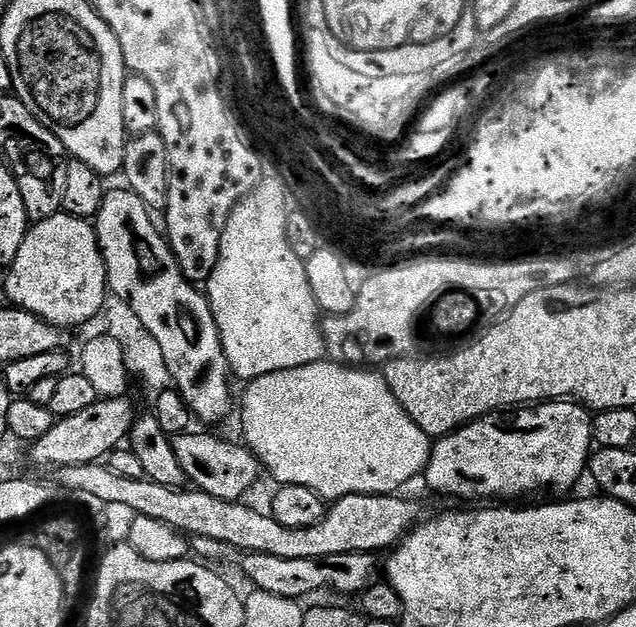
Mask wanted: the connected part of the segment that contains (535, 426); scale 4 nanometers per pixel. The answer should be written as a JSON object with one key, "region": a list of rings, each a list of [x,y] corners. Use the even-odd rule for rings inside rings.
{"region":[[[569,398],[565,400],[548,400],[545,402],[535,402],[529,406],[515,406],[509,410],[499,410],[490,412],[478,420],[472,420],[469,424],[463,424],[455,432],[449,432],[447,436],[437,437],[433,441],[430,450],[430,461],[426,464],[424,481],[434,492],[439,492],[442,496],[459,496],[462,500],[478,500],[474,502],[490,502],[493,496],[499,496],[499,501],[506,502],[509,496],[530,496],[533,492],[546,492],[551,488],[554,492],[566,492],[581,476],[585,477],[588,472],[588,465],[592,455],[592,445],[594,444],[594,416],[591,409],[586,405],[577,403]]]}

